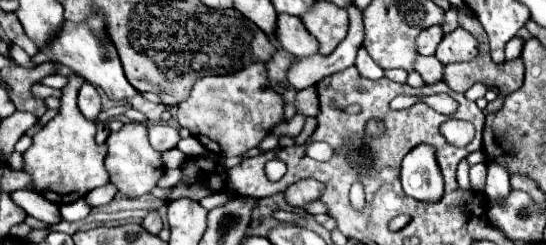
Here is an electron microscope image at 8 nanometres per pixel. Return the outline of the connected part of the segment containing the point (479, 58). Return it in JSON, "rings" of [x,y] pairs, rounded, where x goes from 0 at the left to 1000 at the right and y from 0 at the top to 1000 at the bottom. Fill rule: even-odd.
{"rings":[[[883,159],[875,224],[864,249],[815,269],[813,331],[842,380],[850,380],[868,339],[886,339],[897,371],[912,388],[908,404],[912,437],[894,437],[894,461],[908,461],[919,445],[916,429],[923,420],[923,404],[956,355],[960,265],[956,241],[923,249],[919,265],[908,265],[894,233],[894,167]]]}

